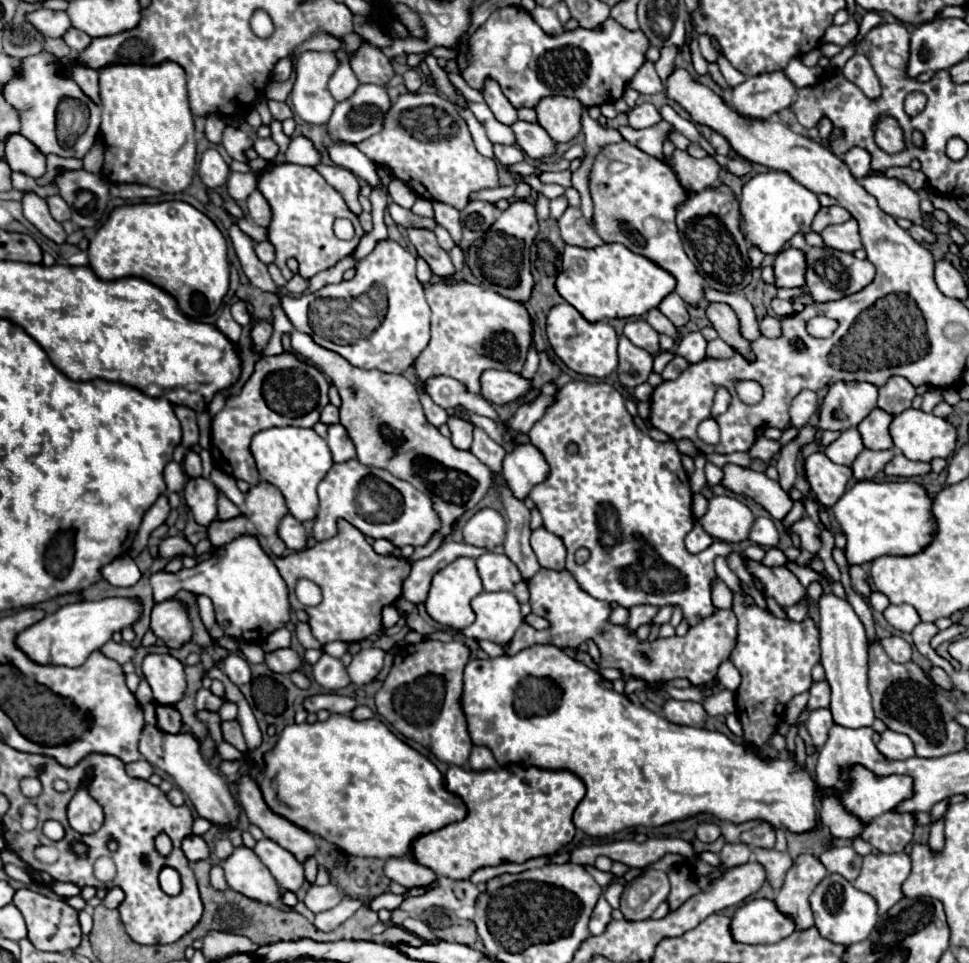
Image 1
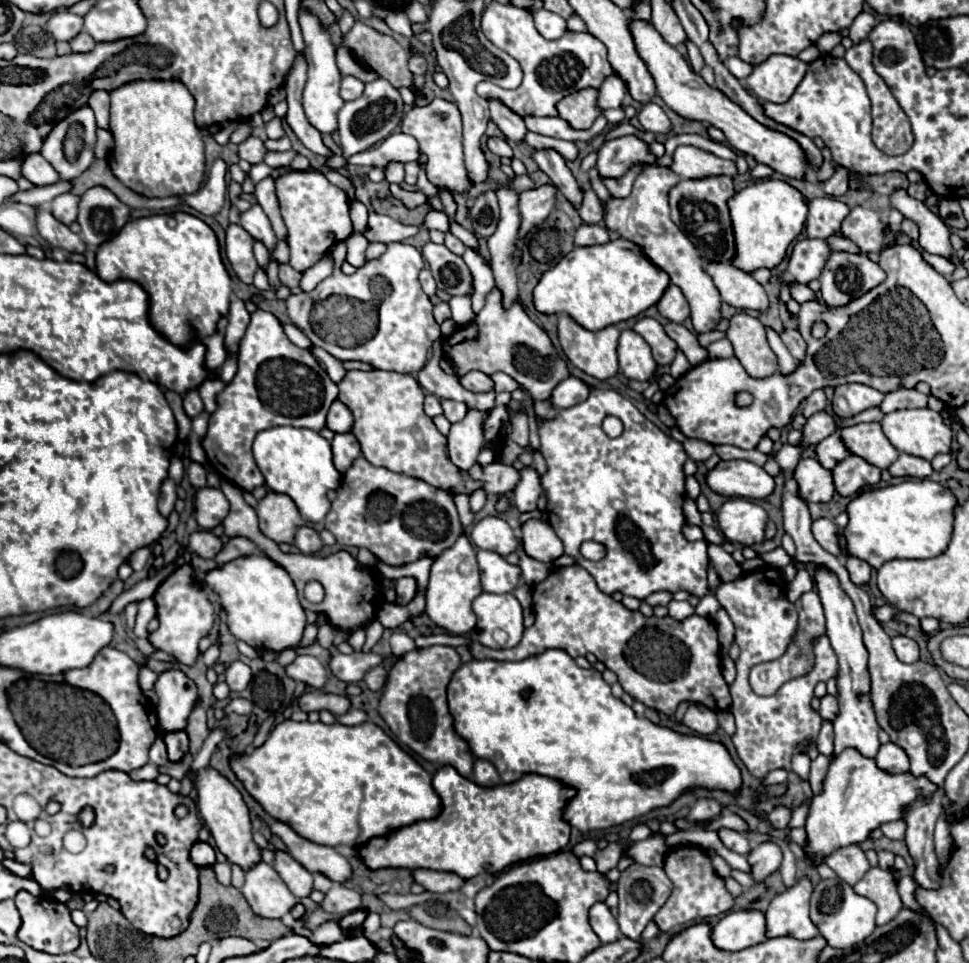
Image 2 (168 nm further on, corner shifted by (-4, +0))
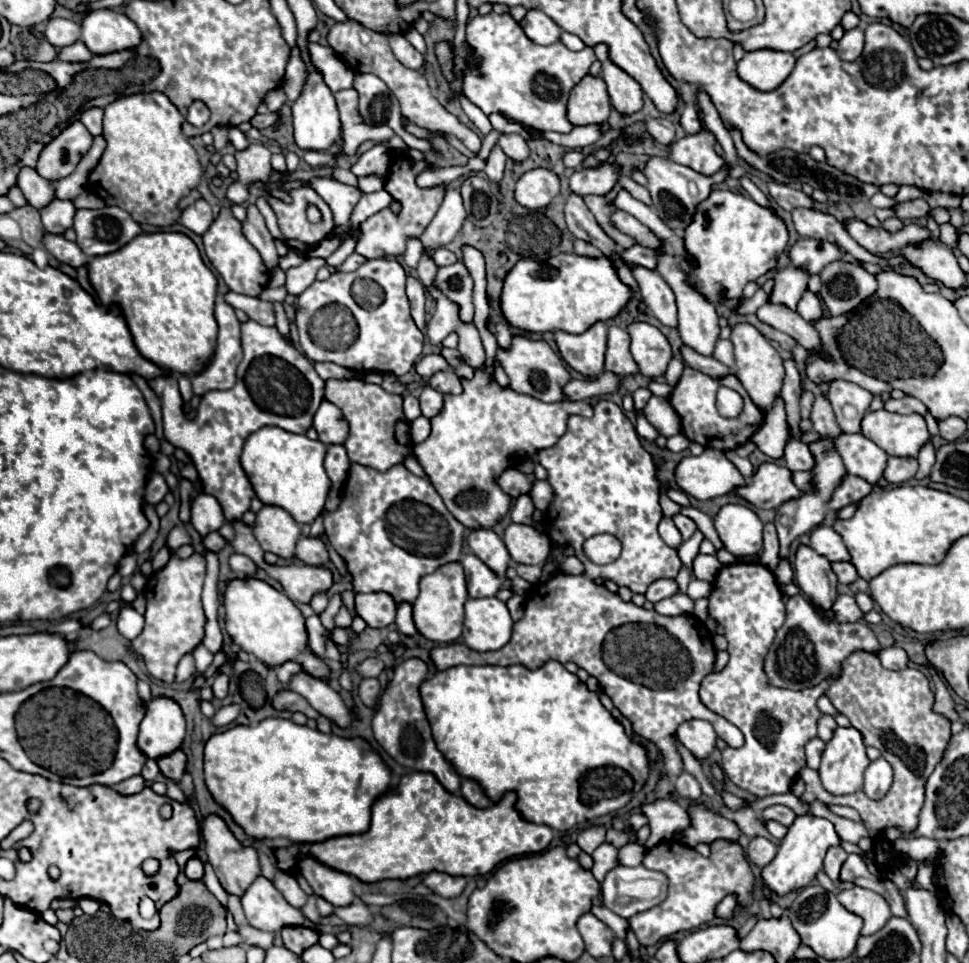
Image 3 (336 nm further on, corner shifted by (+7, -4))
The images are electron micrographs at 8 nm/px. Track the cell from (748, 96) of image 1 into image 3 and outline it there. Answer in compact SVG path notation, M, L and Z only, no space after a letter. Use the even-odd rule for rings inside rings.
M747 52L737 64L737 76L759 92L777 90L795 68L795 56L789 52Z

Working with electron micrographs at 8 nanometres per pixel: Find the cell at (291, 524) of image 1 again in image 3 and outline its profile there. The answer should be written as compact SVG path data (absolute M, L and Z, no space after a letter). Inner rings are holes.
M301 536L297 540L295 556L301 562L309 564L309 566L323 566L329 560L329 554L327 554L325 544L321 540L317 540L317 538L305 538L305 536Z

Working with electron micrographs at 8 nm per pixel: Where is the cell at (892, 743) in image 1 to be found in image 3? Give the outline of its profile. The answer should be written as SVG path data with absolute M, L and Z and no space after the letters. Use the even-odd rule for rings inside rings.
M881 756L877 760L873 760L869 764L869 768L865 770L865 782L863 782L863 792L873 798L879 800L881 796L885 796L885 792L889 790L889 784L893 782L893 768L891 764Z

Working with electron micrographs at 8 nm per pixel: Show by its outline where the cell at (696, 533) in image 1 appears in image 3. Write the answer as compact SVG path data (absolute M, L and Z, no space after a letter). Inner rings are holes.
M663 518L663 520L661 520L661 524L659 524L659 534L661 534L661 538L665 540L667 546L677 548L677 546L681 546L681 542L683 542L681 532L677 530L677 526L673 524L671 518Z

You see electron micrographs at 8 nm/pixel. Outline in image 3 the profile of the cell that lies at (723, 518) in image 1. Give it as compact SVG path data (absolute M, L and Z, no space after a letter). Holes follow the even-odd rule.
M741 504L723 506L713 518L715 530L729 550L735 556L753 556L763 546L763 522L759 516Z

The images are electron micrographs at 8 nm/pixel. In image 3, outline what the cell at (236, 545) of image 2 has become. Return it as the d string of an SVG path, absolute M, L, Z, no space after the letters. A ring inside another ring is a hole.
M231 554L229 566L231 566L233 572L243 574L243 576L253 576L257 572L257 566L253 564L253 560L247 558L247 556L243 556L243 554Z

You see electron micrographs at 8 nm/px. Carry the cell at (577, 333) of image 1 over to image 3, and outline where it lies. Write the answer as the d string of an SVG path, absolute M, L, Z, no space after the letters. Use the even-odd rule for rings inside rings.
M597 322L587 332L573 336L557 330L555 342L561 358L585 378L597 378L603 370L605 344L607 344L607 324Z

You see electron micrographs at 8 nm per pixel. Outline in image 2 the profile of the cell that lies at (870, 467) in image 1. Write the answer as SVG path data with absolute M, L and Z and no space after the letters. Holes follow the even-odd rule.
M848 456L832 470L836 494L854 496L862 488L876 486L880 482L880 470L858 456Z

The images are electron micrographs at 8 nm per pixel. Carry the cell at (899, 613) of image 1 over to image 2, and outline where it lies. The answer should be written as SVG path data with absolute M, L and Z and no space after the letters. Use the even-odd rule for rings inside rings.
M884 604L884 606L880 606L880 608L872 608L872 616L876 616L876 620L880 620L880 622L888 622L888 620L892 620L892 616L896 614L896 608L894 606L888 606L888 604Z

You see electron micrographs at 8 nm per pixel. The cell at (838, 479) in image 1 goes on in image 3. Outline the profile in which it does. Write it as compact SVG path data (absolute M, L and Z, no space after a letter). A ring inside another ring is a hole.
M761 464L745 488L737 488L737 494L753 502L757 508L781 508L787 500L801 496L801 490L793 482L793 472L779 464Z

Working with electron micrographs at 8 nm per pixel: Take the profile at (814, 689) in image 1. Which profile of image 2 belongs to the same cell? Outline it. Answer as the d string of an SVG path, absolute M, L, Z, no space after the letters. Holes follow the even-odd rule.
M826 694L822 698L822 704L820 704L820 716L822 716L822 720L832 722L836 718L836 712L838 712L838 700L834 696Z

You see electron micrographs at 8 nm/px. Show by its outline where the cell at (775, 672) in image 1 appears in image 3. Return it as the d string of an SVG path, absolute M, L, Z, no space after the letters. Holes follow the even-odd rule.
M731 564L723 566L713 582L713 590L709 596L709 614L717 624L725 628L725 638L729 642L729 662L719 674L709 674L701 682L699 696L703 704L735 724L743 736L745 744L741 748L725 748L723 750L723 762L721 768L725 770L727 778L737 784L739 788L751 792L755 798L765 798L773 794L785 794L791 790L791 782L799 774L799 770L805 766L805 744L817 736L817 718L821 716L819 708L815 706L815 700L825 694L825 688L829 688L829 682L821 682L813 688L805 690L785 690L785 688L771 688L767 686L767 676L763 672L763 660L769 652L769 646L775 638L777 628L785 622L785 602L781 588L773 576L773 572L767 566L761 564Z

